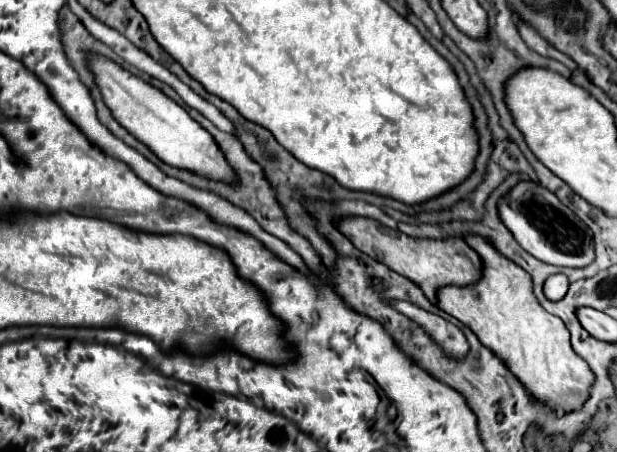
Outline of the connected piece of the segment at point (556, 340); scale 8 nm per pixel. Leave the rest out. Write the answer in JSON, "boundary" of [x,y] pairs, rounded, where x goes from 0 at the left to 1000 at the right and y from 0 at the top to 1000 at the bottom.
{"boundary":[[[754,522],[750,531],[780,566],[783,611],[763,633],[712,637],[708,677],[760,721],[789,770],[815,792],[864,881],[887,889],[906,912],[935,907],[951,885],[964,832],[925,770],[922,730],[912,708],[877,681],[864,655],[857,606],[825,571],[812,566],[793,527]]]}

